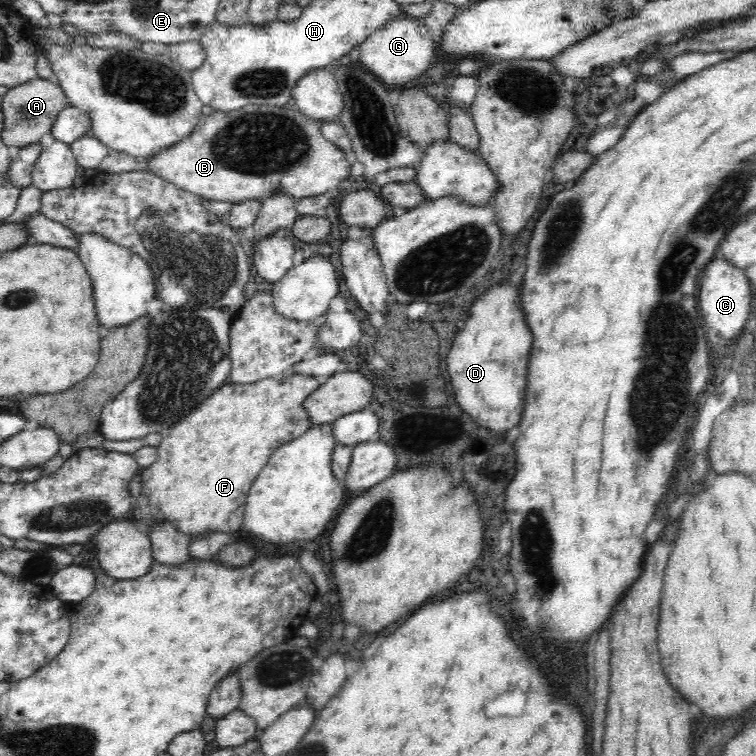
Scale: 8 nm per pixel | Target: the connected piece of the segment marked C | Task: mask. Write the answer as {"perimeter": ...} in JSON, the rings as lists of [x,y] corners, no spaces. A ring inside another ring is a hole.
{"perimeter":[[[714,260],[705,266],[706,270],[701,272],[698,284],[698,296],[697,304],[700,315],[703,317],[703,322],[708,324],[708,328],[716,330],[719,336],[722,336],[724,340],[728,338],[734,338],[742,332],[748,316],[750,316],[750,304],[753,301],[753,287],[750,284],[748,278],[744,275],[744,271],[741,268],[736,267],[727,260]]]}

